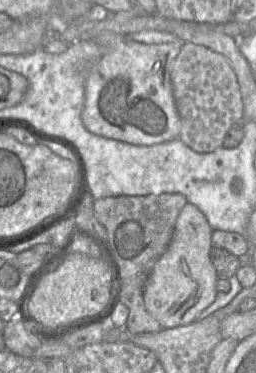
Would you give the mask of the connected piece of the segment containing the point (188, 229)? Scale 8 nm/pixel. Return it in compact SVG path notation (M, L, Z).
M186 203L178 214L165 252L153 266L143 287L145 307L163 329L194 322L216 298L218 276L210 260L212 231L204 214L195 205Z

